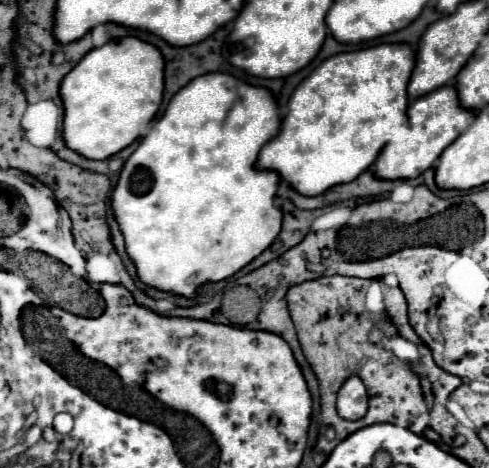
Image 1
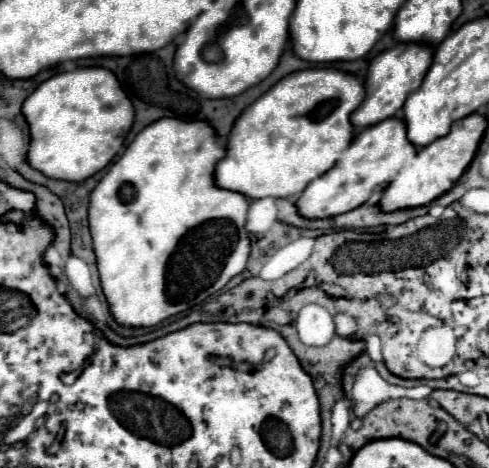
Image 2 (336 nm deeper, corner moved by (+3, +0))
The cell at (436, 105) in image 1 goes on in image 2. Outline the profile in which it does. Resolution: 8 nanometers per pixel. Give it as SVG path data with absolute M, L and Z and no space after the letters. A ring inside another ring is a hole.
M389 118L375 126L355 130L351 148L359 154L343 154L331 170L309 182L307 188L299 194L295 200L299 216L307 220L331 218L361 206L367 202L371 192L381 192L387 186L389 176L399 172L405 164L413 162L417 154L417 150L411 150L411 146L407 146L407 138L403 138L403 122L399 122L399 118Z

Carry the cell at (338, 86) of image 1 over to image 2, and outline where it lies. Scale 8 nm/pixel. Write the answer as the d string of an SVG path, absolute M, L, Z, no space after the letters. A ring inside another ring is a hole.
M311 68L293 72L281 78L271 90L267 90L261 98L249 104L239 118L235 120L231 134L227 138L227 152L217 162L213 180L217 188L239 192L245 198L289 198L299 196L311 178L325 174L337 160L343 150L351 144L353 126L349 122L349 114L359 108L363 100L363 82L351 74L339 72L335 68Z

